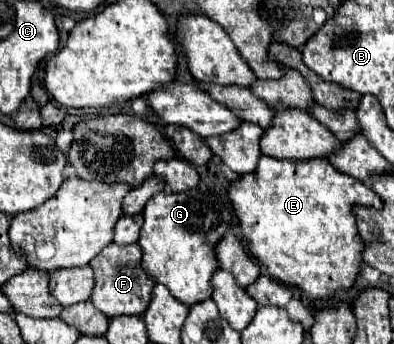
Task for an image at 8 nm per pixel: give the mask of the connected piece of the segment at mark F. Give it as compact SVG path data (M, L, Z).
M109 244L93 262L89 262L95 274L95 288L91 292L91 302L97 310L101 310L107 318L113 316L141 316L145 306L149 304L149 294L153 290L153 280L147 278L145 270L141 268L141 248L137 244L117 246Z

